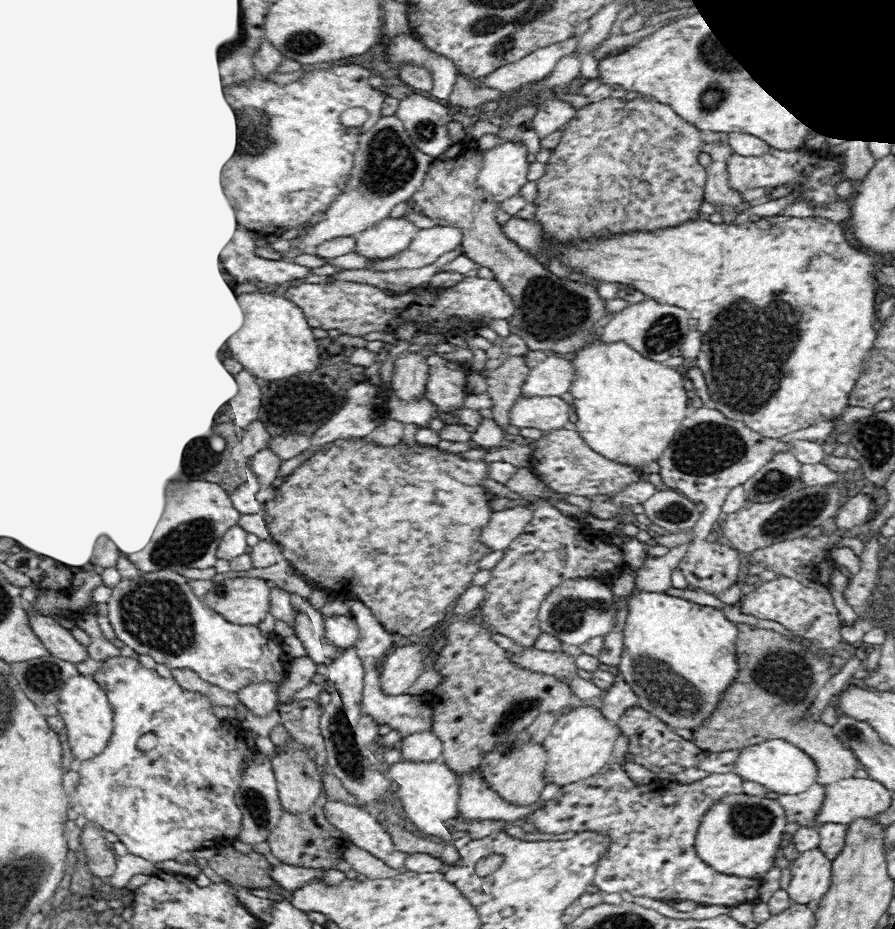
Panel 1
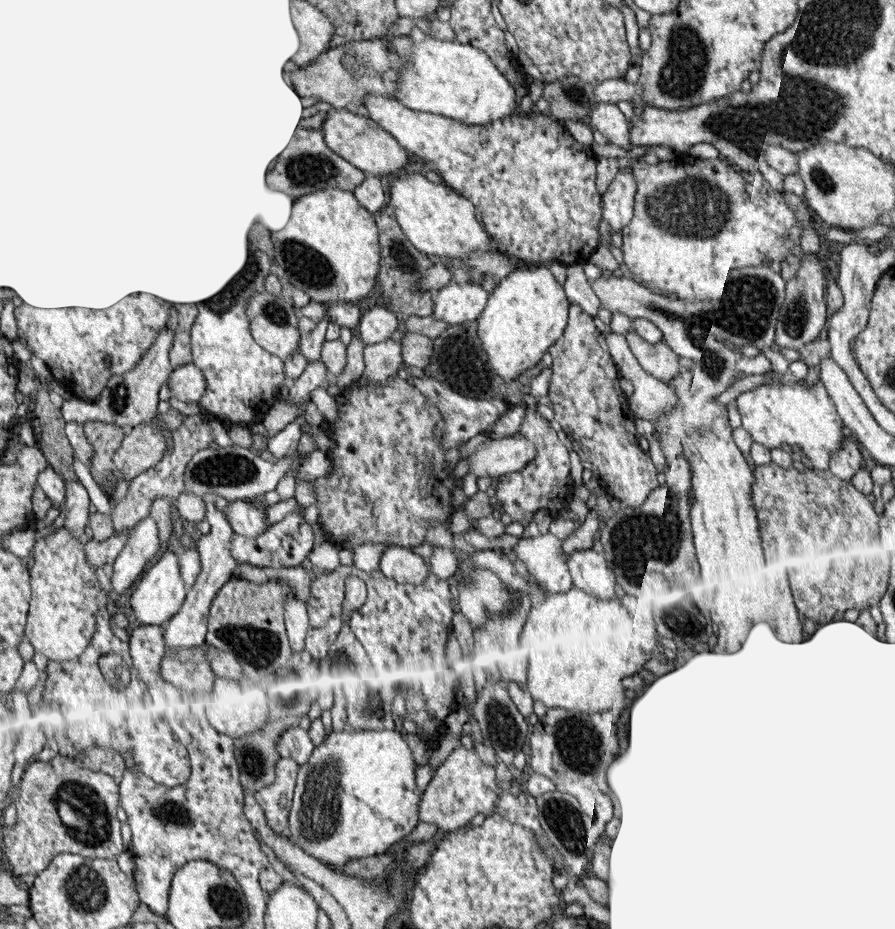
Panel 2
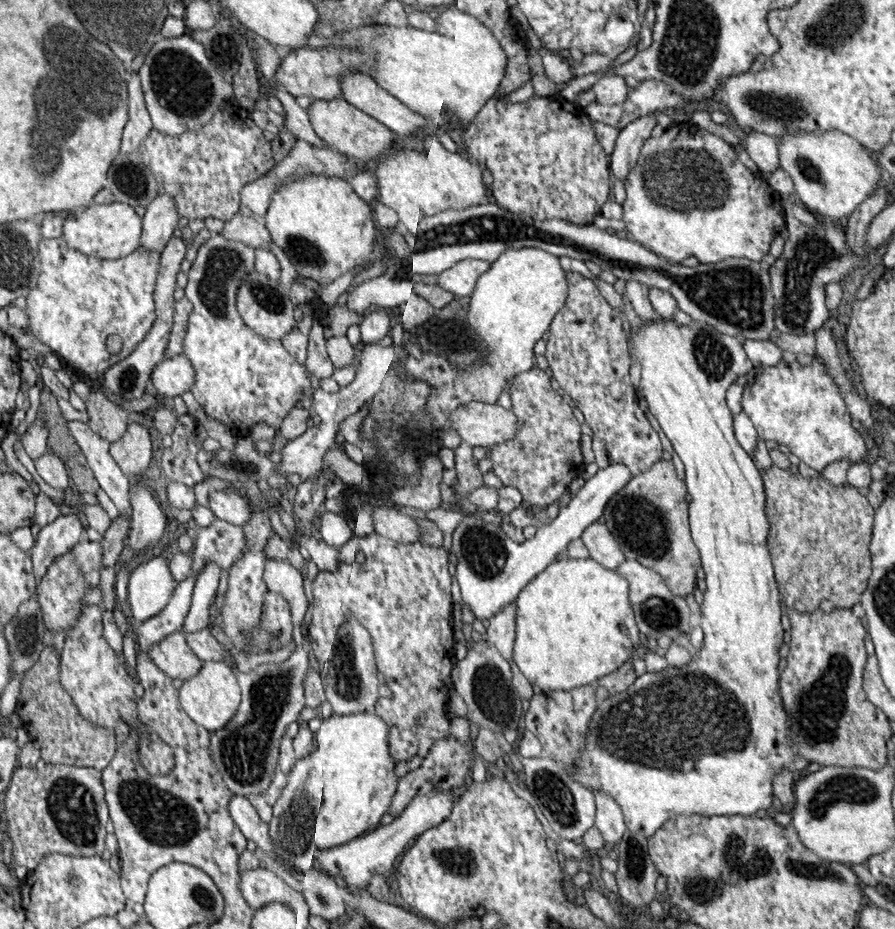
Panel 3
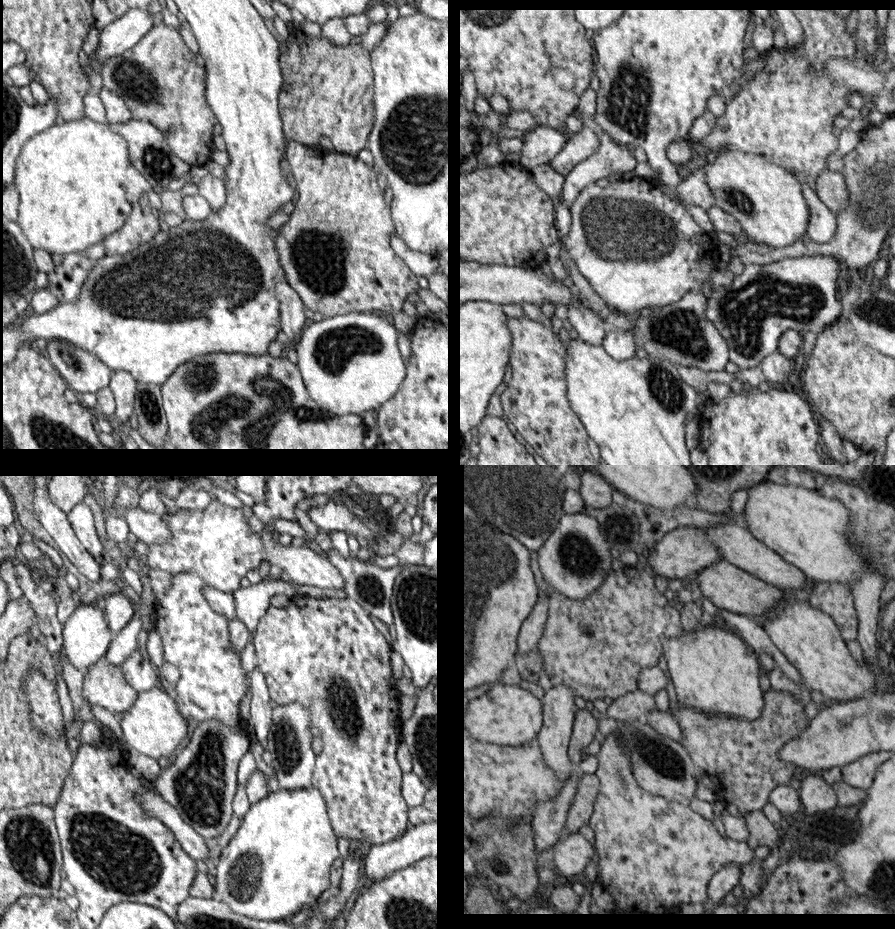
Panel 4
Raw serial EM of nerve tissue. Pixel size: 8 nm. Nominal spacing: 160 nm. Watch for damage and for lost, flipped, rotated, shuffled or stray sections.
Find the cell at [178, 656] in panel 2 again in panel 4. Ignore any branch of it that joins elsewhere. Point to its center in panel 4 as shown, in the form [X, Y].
[104, 685]

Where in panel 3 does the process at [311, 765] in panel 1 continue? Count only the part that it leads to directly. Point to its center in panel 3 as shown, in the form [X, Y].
[133, 454]

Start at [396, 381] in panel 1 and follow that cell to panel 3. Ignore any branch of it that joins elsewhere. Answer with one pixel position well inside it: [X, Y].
[479, 424]

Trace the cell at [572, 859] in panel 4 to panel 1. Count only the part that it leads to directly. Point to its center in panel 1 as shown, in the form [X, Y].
[261, 700]

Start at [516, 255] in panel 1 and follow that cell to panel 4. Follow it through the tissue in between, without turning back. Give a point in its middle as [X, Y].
[161, 82]

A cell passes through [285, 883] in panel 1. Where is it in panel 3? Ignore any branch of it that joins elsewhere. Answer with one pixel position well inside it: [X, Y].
[67, 532]

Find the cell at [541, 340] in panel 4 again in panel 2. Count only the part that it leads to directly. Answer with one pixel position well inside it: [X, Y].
[594, 415]

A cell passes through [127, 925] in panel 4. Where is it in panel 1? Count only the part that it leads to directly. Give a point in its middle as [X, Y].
[739, 836]

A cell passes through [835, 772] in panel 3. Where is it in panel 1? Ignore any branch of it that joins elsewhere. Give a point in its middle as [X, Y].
[892, 205]

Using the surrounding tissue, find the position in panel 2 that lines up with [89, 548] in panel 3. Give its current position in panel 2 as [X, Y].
[80, 550]

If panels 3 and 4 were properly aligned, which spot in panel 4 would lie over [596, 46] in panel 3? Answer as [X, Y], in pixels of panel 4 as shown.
[548, 98]

